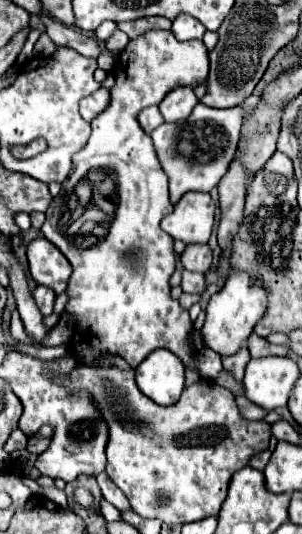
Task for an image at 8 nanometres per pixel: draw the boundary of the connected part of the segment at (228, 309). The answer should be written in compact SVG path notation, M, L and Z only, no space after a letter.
M230 274L224 288L214 294L206 308L206 320L202 326L202 338L206 348L218 352L220 356L236 354L254 332L254 326L266 314L266 290L260 288L248 274Z

